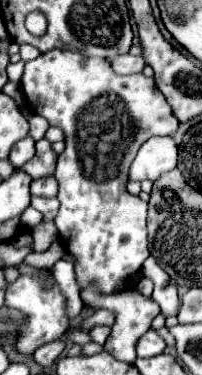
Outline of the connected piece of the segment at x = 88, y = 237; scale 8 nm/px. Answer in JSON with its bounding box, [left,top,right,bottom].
[21,50,179,294]

